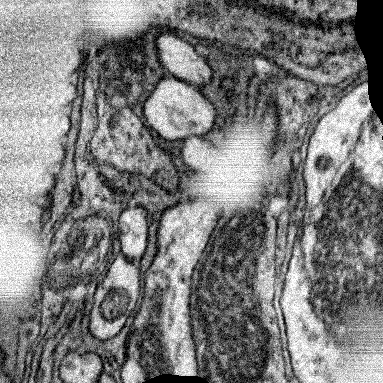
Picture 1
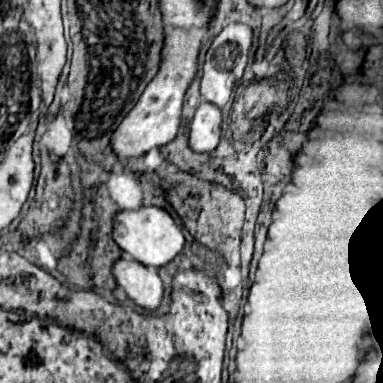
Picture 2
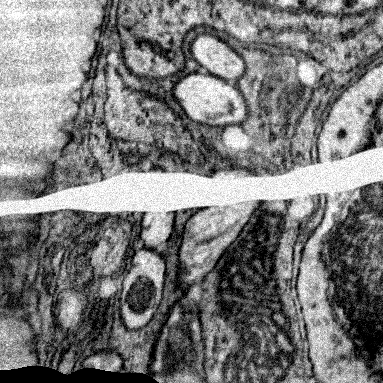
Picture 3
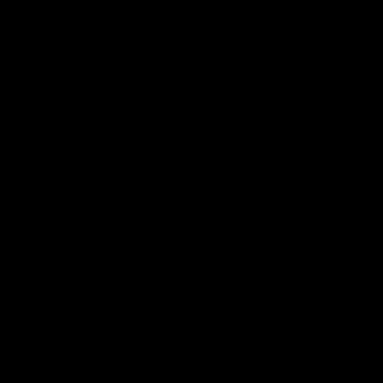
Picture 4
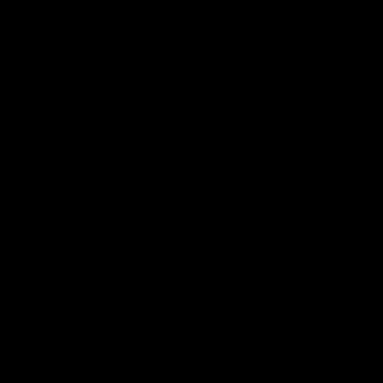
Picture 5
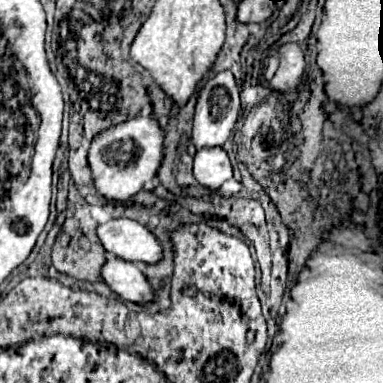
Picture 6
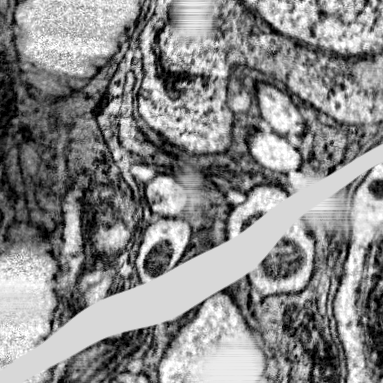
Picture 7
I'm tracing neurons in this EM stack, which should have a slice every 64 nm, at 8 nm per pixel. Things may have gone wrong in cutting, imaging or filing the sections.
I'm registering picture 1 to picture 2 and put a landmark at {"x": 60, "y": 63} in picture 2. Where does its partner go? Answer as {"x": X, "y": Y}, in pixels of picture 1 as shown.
{"x": 285, "y": 280}

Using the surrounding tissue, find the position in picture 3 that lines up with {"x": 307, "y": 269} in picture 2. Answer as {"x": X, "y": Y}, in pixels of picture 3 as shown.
{"x": 40, "y": 71}

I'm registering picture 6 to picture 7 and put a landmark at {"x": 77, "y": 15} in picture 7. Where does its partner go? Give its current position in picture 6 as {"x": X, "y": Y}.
{"x": 331, "y": 346}

